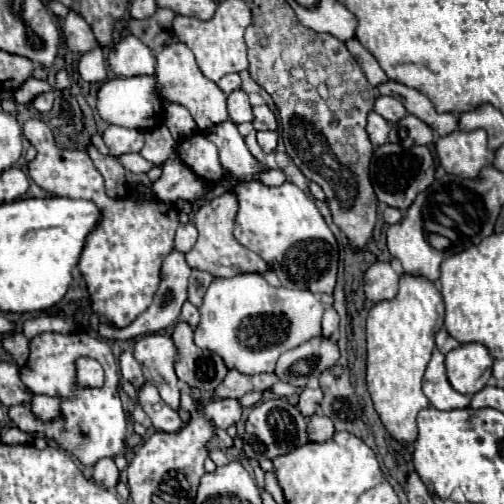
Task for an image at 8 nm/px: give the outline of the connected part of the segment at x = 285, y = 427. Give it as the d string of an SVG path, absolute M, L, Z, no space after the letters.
M283 398L265 400L263 404L257 404L249 412L249 418L245 424L245 434L243 434L243 450L245 450L247 458L251 458L251 460L269 458L271 460L275 456L289 454L307 442L309 440L305 434L305 418L297 410L297 406L289 404L287 400L283 400Z

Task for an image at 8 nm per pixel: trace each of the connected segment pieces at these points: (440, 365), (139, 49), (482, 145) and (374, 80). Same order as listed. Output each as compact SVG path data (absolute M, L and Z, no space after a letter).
M435 348L431 362L427 364L425 376L423 376L423 392L429 398L431 406L439 410L455 410L455 408L467 408L471 398L465 394L459 394L453 390L445 376L445 356Z
M127 36L121 42L117 42L111 48L107 62L117 76L141 76L155 72L153 52L135 36Z
M453 130L435 142L435 152L449 174L463 178L477 178L483 166L493 164L493 152L487 148L483 130Z
M351 38L351 40L347 40L345 44L347 44L347 50L351 52L351 56L353 56L353 58L357 60L357 64L361 66L361 70L363 70L363 74L365 74L365 78L369 80L371 86L379 86L379 82L385 82L385 80L387 80L385 72L383 72L381 66L377 64L377 60L371 56L371 52L369 52L367 48L363 48L363 46L359 44L357 38Z

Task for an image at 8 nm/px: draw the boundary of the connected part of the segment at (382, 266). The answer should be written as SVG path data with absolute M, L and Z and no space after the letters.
M375 262L367 268L363 278L363 290L367 300L381 302L395 298L399 288L399 274L391 268L389 262Z

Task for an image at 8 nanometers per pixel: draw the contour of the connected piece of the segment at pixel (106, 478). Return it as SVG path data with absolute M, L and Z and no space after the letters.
M101 458L101 460L95 464L93 480L95 480L97 484L103 484L105 488L115 488L115 484L117 484L117 480L119 480L119 470L117 470L113 458Z

